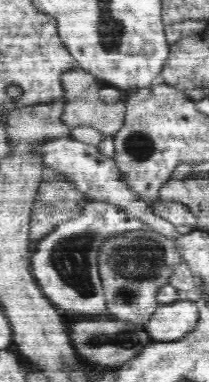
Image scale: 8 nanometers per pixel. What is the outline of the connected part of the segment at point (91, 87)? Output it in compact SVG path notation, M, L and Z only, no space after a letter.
M81 69L73 75L65 75L64 79L69 99L63 99L66 104L62 119L70 129L79 125L89 126L111 137L121 129L125 104L121 101L103 102L98 94L102 86L97 85L98 78Z

